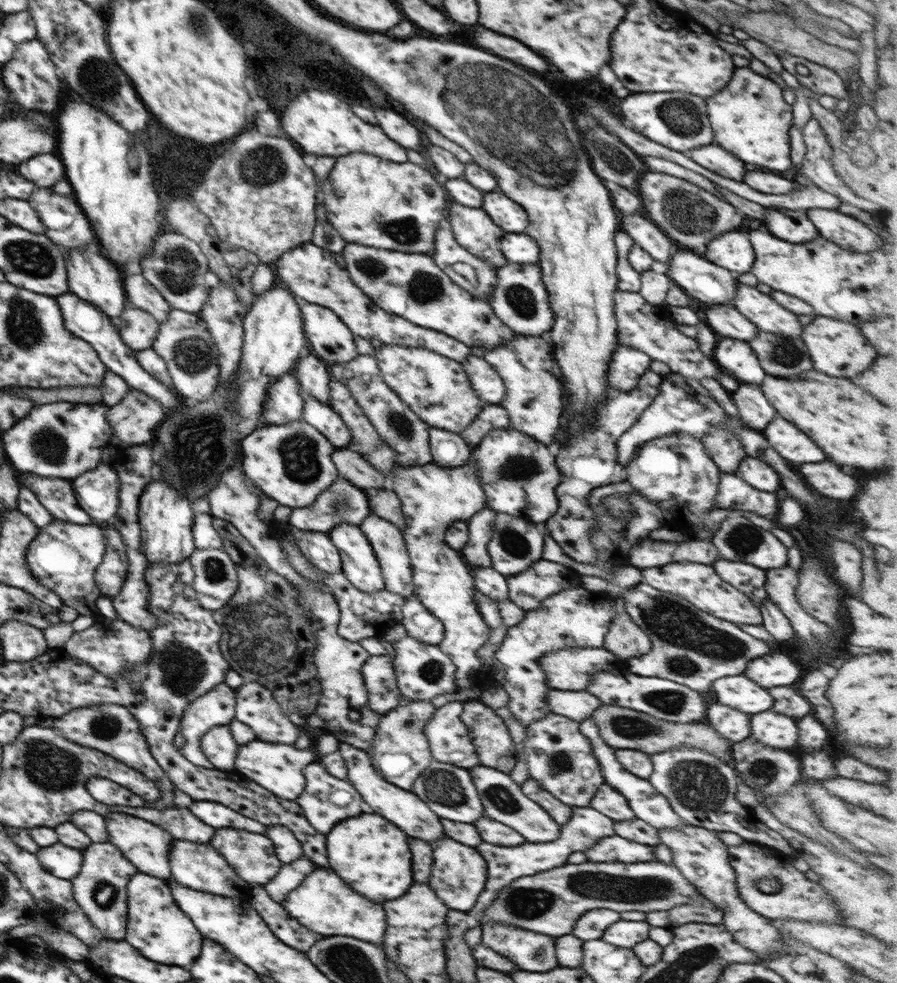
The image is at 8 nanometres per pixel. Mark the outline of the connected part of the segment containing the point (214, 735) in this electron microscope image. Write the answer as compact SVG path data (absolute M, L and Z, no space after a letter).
M227 725L212 727L201 738L201 749L214 769L234 770L238 747Z

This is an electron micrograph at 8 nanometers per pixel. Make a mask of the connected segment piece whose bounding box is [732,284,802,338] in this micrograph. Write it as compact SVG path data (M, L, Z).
M740 284L732 304L738 308L740 314L744 314L750 322L754 322L764 332L776 332L776 334L780 332L796 338L802 334L798 316L782 308L770 296L758 292L756 288Z

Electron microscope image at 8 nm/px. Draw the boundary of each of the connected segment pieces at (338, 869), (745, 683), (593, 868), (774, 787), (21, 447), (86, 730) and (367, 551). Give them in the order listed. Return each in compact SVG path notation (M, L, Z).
M360 814L340 822L326 836L330 868L358 894L372 902L400 898L412 884L412 862L406 834L378 814Z
M730 676L712 682L712 690L716 694L716 702L736 708L746 714L758 714L768 710L774 700L768 690L760 688L746 676Z
M659 860L650 862L590 862L569 864L556 870L548 870L534 876L524 876L500 889L493 903L484 911L480 926L485 922L501 922L508 926L532 930L546 936L565 936L572 933L576 921L589 910L608 909L622 912L638 910L638 912L665 911L675 906L690 905L690 900L698 896L698 890L673 865L664 864Z
M750 736L733 743L731 746L732 767L737 770L740 779L746 786L753 788L759 796L776 796L786 794L794 784L800 781L804 775L801 773L801 764L798 758L790 751L776 750L762 744L759 740Z
M56 402L34 406L30 412L16 422L12 428L2 434L3 449L12 468L19 473L33 473L46 478L76 478L82 472L89 472L99 466L98 460L102 458L102 449L106 444L111 444L114 437L108 422L106 422L108 406L103 402L95 404L73 404L70 402Z
M106 703L75 708L62 716L53 718L51 728L57 730L57 732L70 742L75 742L80 746L103 752L123 762L126 766L142 772L160 790L160 798L162 800L156 800L156 810L164 810L164 808L172 806L172 790L174 790L174 784L168 780L168 775L162 770L157 760L154 760L146 737L141 733L139 722L133 714L130 714L130 711L125 706Z
M341 522L327 534L338 549L343 575L356 588L367 593L385 589L374 549L359 525Z

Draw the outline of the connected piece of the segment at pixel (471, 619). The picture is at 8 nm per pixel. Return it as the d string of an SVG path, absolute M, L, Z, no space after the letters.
M475 445L471 448L470 459L464 466L444 468L429 463L402 467L398 468L389 482L390 489L401 499L405 520L402 533L413 570L413 594L445 626L445 635L439 647L457 666L456 691L474 683L476 674L482 670L477 650L490 634L489 626L476 605L476 586L470 567L462 560L459 551L452 550L445 541L446 531L453 522L466 521L487 507L487 498L479 481Z

